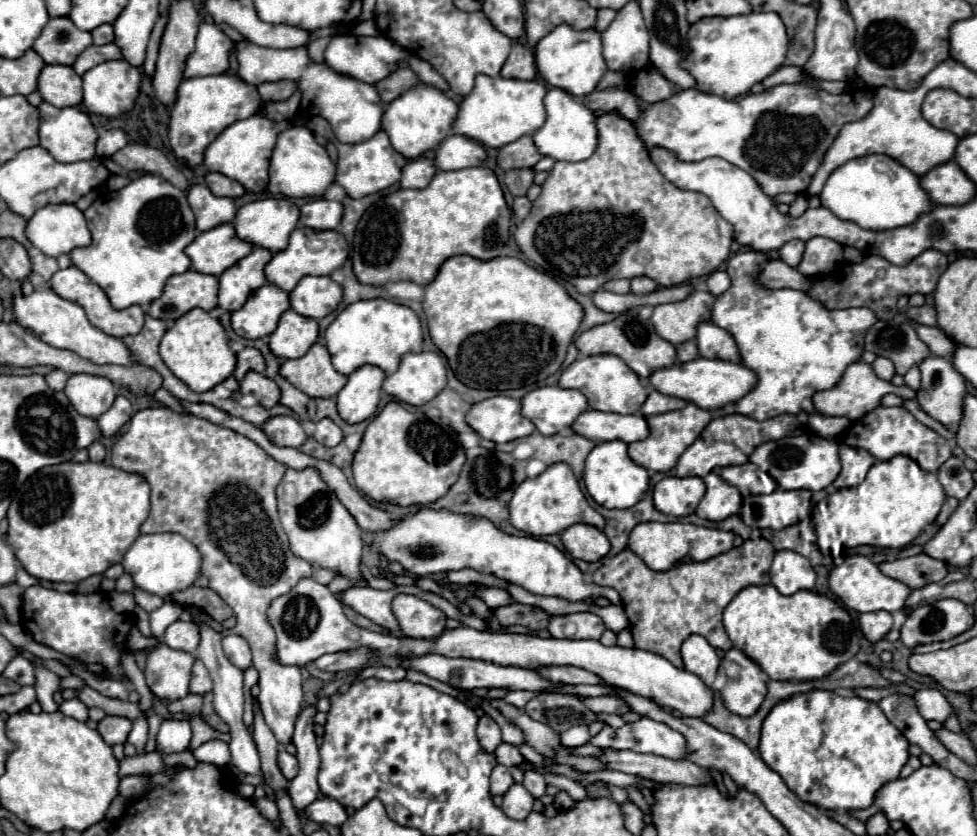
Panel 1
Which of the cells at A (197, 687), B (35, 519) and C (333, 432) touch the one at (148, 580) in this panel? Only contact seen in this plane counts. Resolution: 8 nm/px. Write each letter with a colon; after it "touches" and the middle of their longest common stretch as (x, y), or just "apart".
A: apart
B: touches (129, 548)
C: apart

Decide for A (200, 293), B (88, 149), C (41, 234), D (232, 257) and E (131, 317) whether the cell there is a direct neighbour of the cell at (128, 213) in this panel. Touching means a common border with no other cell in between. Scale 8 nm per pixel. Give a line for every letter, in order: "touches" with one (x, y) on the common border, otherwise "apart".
A: touches (164, 286)
B: apart
C: touches (90, 234)
D: touches (187, 254)
E: touches (104, 291)

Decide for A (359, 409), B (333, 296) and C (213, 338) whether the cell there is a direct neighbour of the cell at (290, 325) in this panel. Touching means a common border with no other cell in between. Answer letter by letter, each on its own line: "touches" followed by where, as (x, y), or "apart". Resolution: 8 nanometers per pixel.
A: apart
B: touches (302, 314)
C: apart

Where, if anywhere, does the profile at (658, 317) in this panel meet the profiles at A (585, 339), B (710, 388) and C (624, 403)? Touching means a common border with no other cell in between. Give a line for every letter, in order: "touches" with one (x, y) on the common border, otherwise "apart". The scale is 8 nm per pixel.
A: touches (660, 335)
B: apart
C: apart

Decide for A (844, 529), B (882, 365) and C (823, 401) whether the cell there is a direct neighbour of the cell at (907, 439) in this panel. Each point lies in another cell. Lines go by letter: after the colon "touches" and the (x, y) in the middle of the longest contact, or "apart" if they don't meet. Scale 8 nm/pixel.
A: touches (910, 458)
B: apart
C: touches (866, 414)

